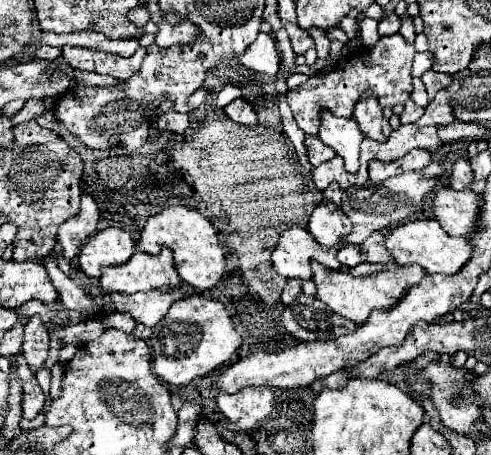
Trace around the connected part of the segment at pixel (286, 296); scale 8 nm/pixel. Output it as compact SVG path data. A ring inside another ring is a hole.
M287 279L287 285L285 285L283 293L281 293L281 301L285 305L289 305L299 297L299 293L301 293L301 281L299 279Z

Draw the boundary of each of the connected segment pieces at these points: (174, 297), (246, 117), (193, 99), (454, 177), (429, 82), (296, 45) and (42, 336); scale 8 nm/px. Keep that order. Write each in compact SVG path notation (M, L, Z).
M179 287L179 289L169 289L163 293L161 289L153 289L147 293L135 293L135 295L121 295L121 293L111 293L115 309L119 313L129 313L137 323L145 327L155 327L171 307L171 303L185 299L189 293Z
M233 99L225 107L225 115L237 123L243 123L243 125L257 125L257 115L245 99Z
M206 86L199 88L189 97L188 105L194 109L198 108L200 105L202 105L205 102L210 92L211 92L210 88Z
M465 157L457 159L451 167L451 173L449 173L449 187L451 189L457 189L457 191L463 191L467 183L473 181L473 171L471 171L471 165Z
M427 71L423 77L423 83L427 87L427 93L429 97L433 99L433 95L439 91L439 89L445 89L452 81L452 76L445 73L437 73L437 71Z
M285 23L285 29L289 33L289 39L291 39L291 47L297 55L303 55L307 49L313 47L313 39L311 35L305 31L305 29L299 29L299 25L295 23Z
M39 315L29 317L27 325L25 325L25 339L23 339L23 347L21 353L25 355L29 367L33 373L37 373L49 355L49 333L41 321Z

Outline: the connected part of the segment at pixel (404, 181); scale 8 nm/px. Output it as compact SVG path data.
M401 173L397 177L385 179L383 183L367 183L363 187L349 187L343 191L345 201L341 207L347 207L347 215L351 215L353 231L343 239L345 243L363 243L373 231L383 231L393 225L407 221L415 211L423 211L423 201L429 191L433 191L437 179L423 177L421 173Z

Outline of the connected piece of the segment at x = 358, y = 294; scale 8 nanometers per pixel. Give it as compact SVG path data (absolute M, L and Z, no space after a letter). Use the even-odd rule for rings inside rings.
M311 263L311 271L313 271L313 283L317 287L317 299L323 301L323 305L327 305L327 309L331 309L333 313L343 315L345 319L355 321L357 325L365 323L369 313L373 309L389 309L393 307L401 293L419 283L425 275L423 267L419 265L405 265L405 267L397 267L395 271L381 271L381 273L371 273L365 277L353 277L347 271L335 271L335 269L327 269L319 263Z

